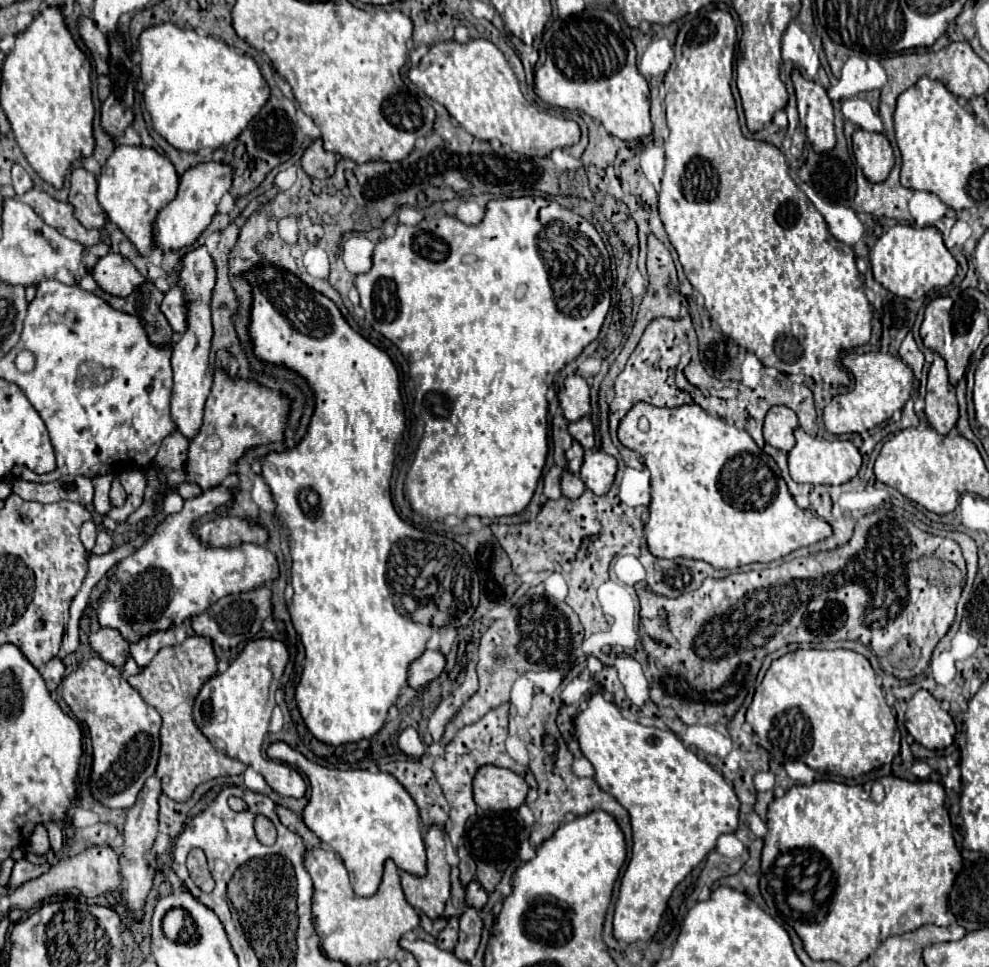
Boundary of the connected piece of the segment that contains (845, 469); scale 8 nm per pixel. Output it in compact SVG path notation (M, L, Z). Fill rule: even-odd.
M801 427L795 431L795 447L787 453L789 455L789 471L793 481L797 483L813 483L813 485L841 485L853 479L861 467L861 453L857 447L847 439L827 441L821 437L807 435Z

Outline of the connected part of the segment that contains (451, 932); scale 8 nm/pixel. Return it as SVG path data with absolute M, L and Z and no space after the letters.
M447 919L447 927L437 937L437 945L445 951L453 951L455 943L457 943L457 931L459 931L457 919Z

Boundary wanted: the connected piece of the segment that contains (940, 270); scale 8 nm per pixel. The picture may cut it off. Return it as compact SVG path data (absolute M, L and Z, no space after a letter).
M895 225L879 237L875 247L869 251L869 261L875 281L893 295L907 299L923 298L929 289L949 285L957 273L957 261L943 245L937 227L915 229L911 225Z

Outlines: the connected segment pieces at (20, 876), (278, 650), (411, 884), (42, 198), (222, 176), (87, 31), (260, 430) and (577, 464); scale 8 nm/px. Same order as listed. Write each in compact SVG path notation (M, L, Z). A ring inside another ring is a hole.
M19 859L15 861L15 867L13 867L13 873L11 873L11 881L9 881L9 889L17 889L19 885L43 875L45 871L49 871L49 863L41 863L41 865L35 865L27 859Z
M270 638L249 640L239 651L239 655L229 663L227 671L215 673L203 683L199 695L195 697L193 719L199 731L209 739L215 749L253 767L265 777L273 791L283 797L303 797L307 785L303 785L303 777L297 773L297 769L261 757L263 737L269 729L271 711L277 705L275 692L278 683L273 678L271 669L283 669L284 672L288 660L288 649L281 641Z
M427 827L423 841L427 849L427 873L419 877L403 871L401 885L407 901L435 919L443 915L443 907L451 889L451 865L445 857L445 831L441 827Z
M31 189L25 195L19 197L23 203L31 205L47 225L55 227L61 231L65 237L79 241L83 245L93 245L99 241L99 231L97 229L85 229L75 217L73 217L73 207L69 203L61 203L47 195L41 189Z
M199 163L195 167L189 167L181 175L181 183L177 189L177 197L159 211L155 221L155 247L165 249L179 249L185 245L191 245L211 223L213 215L217 213L217 205L221 197L231 189L233 183L233 169L227 163Z
M89 17L79 19L79 33L93 55L97 75L107 75L109 73L109 39L107 39L107 35L103 31L99 31L99 27Z
M215 371L213 389L205 403L203 425L199 433L189 441L189 455L183 467L185 481L195 483L201 489L219 485L231 473L231 467L241 457L241 453L245 453L249 447L283 439L285 417L287 417L287 401L281 395L271 393L269 389L259 389L257 383L241 379L233 381L225 371ZM211 435L215 435L215 441L219 445L209 451L205 447L205 441Z
M575 441L573 447L565 453L565 457L567 457L567 471L577 475L581 469L581 463L583 463L583 447Z

